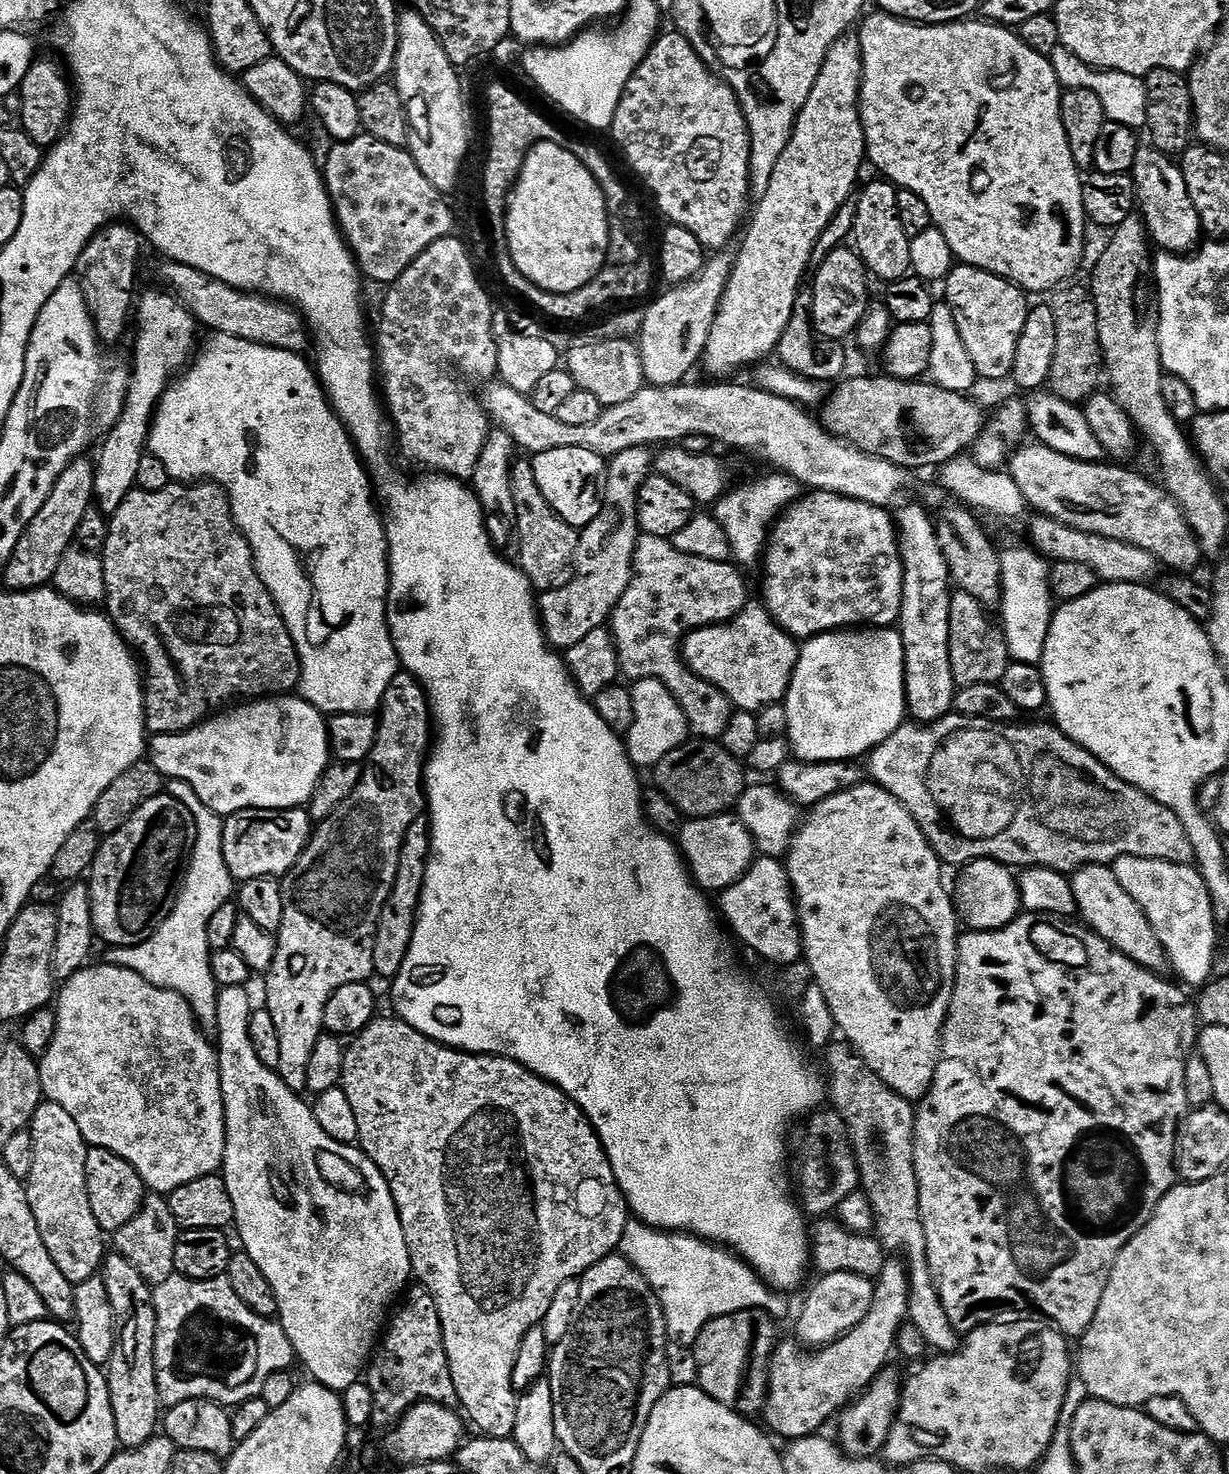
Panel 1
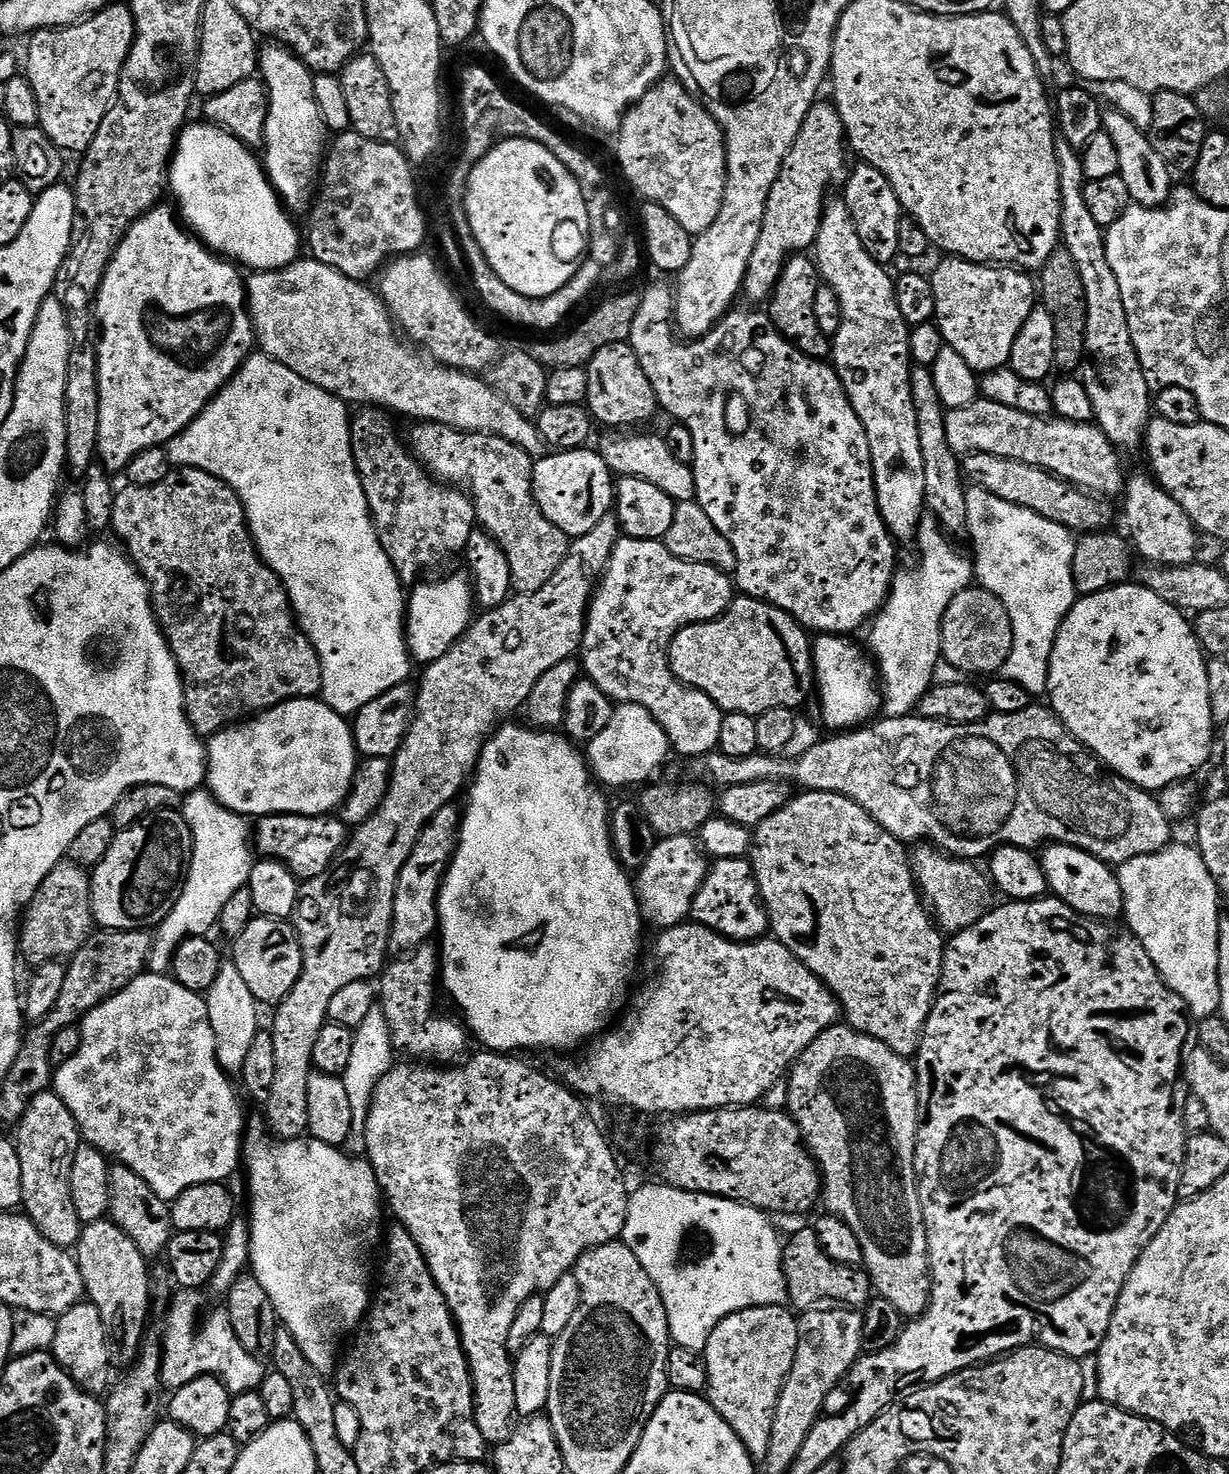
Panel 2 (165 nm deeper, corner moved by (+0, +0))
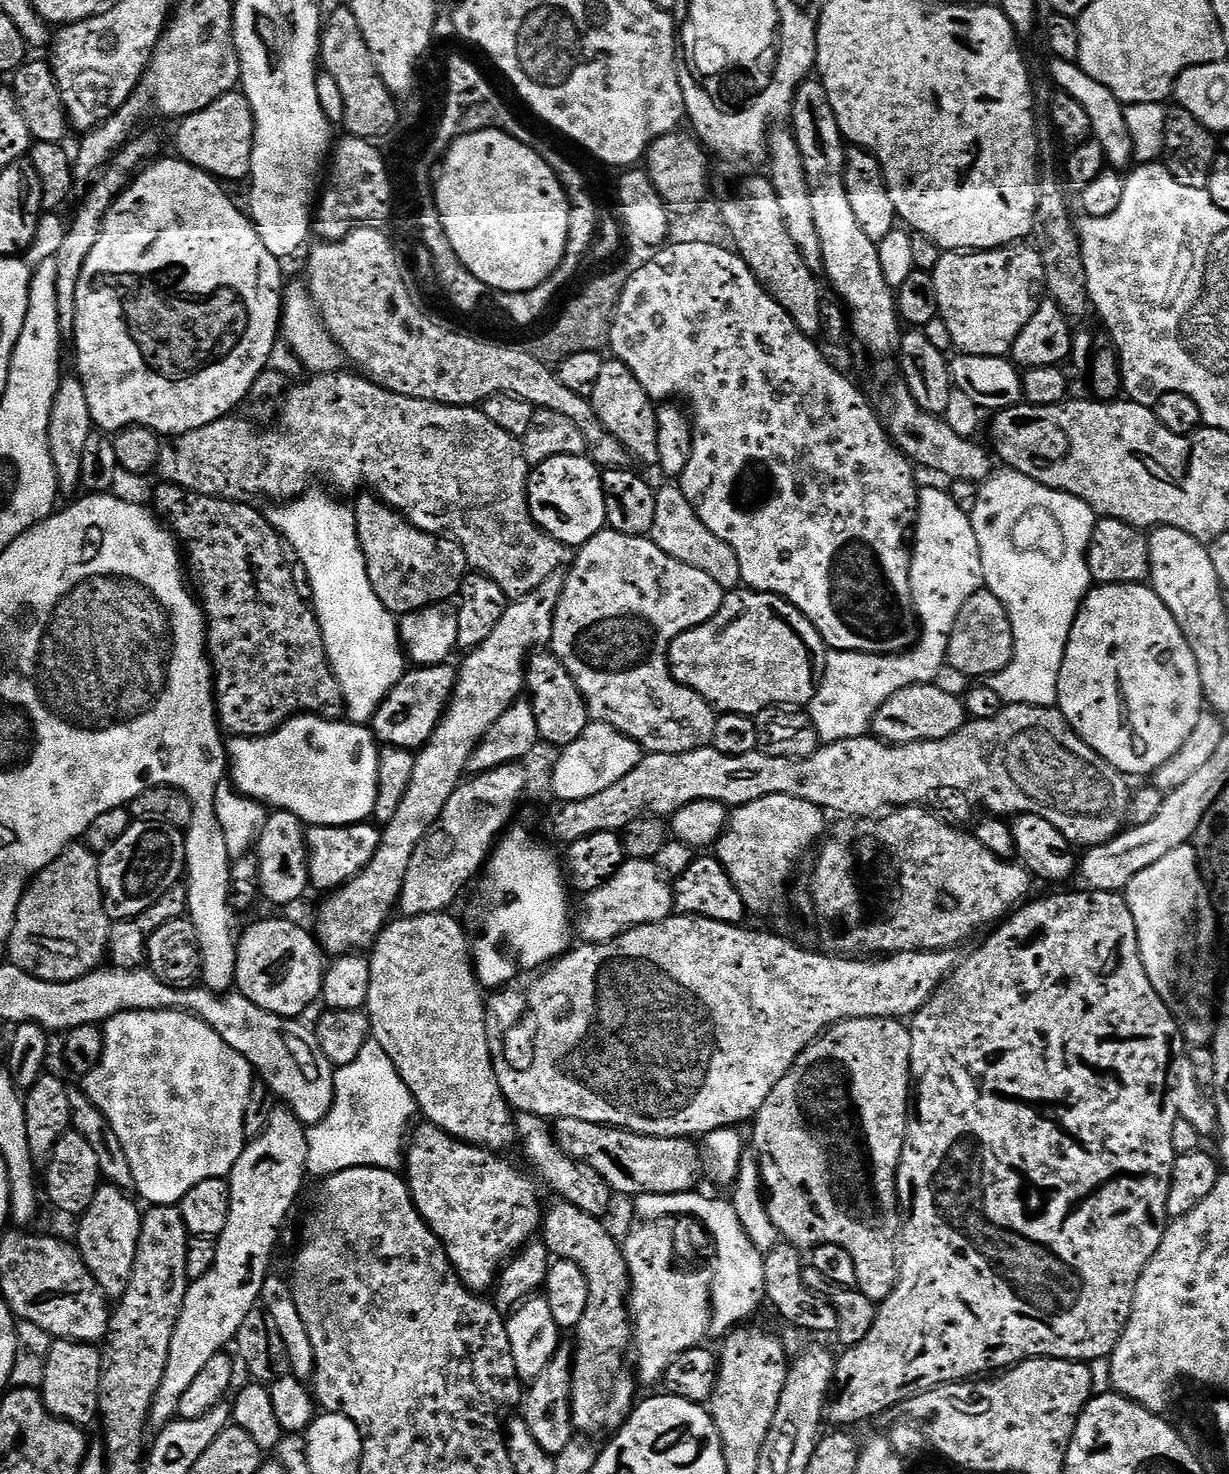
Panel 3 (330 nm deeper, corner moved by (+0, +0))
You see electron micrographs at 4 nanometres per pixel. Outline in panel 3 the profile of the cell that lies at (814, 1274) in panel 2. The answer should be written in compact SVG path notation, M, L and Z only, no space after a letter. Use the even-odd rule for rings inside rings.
M779 1242L764 1253L764 1294L767 1303L776 1307L776 1312L788 1324L801 1328L804 1332L830 1332L839 1330L838 1314L824 1297L807 1288L803 1281L805 1261L800 1261L801 1249L795 1244Z

